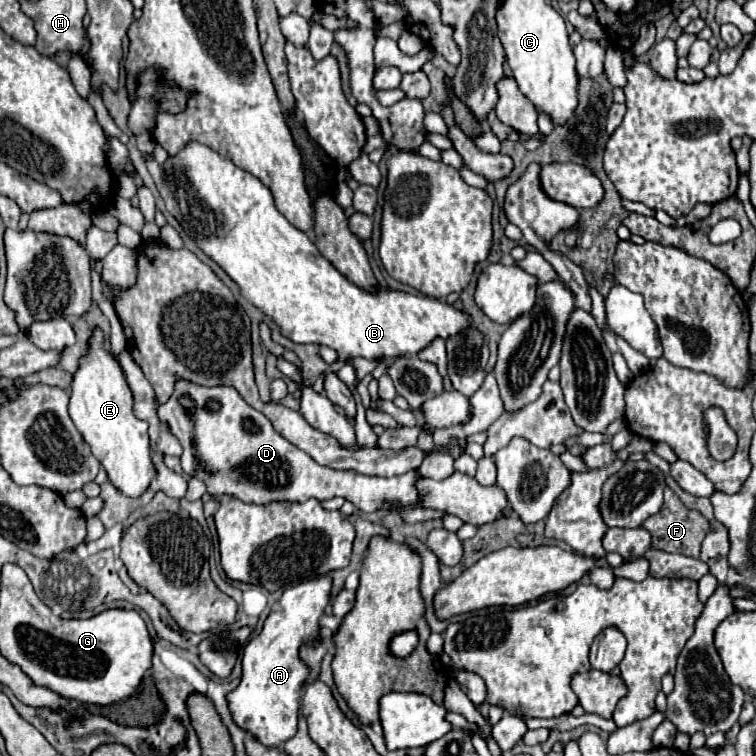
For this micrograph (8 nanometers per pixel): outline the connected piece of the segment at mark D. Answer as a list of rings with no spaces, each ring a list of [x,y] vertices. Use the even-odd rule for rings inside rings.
[[[177,378],[171,398],[157,406],[157,414],[183,446],[183,472],[203,480],[209,494],[227,494],[255,504],[265,504],[271,500],[329,500],[333,496],[343,496],[363,512],[391,508],[393,502],[399,502],[403,506],[399,508],[399,514],[409,524],[443,516],[443,512],[429,508],[409,508],[417,502],[417,492],[413,486],[417,474],[413,470],[393,478],[379,478],[357,474],[355,470],[335,470],[321,466],[309,454],[295,448],[289,440],[275,432],[271,422],[259,410],[249,406],[233,386],[205,388]],[[185,396],[191,400],[191,408],[183,404]]]

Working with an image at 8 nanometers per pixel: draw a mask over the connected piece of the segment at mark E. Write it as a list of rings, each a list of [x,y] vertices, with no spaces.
[[[97,326],[87,340],[87,352],[79,358],[79,368],[71,382],[71,404],[69,414],[81,432],[83,440],[91,446],[93,456],[107,470],[109,480],[125,496],[141,496],[155,476],[151,464],[147,422],[133,414],[133,392],[123,376],[119,362],[105,348],[107,336]]]

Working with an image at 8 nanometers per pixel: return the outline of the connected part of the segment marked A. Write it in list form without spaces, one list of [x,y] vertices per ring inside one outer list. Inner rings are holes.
[[[327,576],[285,587],[279,600],[281,610],[273,610],[267,616],[263,630],[243,650],[241,682],[227,694],[227,702],[235,724],[263,746],[281,748],[297,732],[301,686],[309,674],[309,668],[299,658],[299,646],[317,638],[319,618],[329,602],[329,594],[331,578]]]

